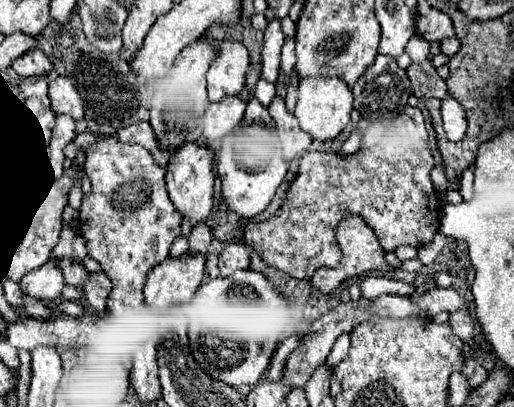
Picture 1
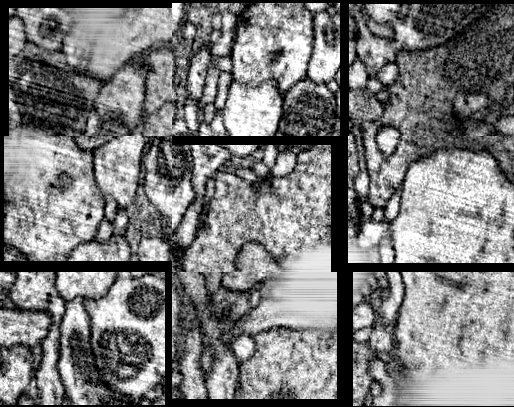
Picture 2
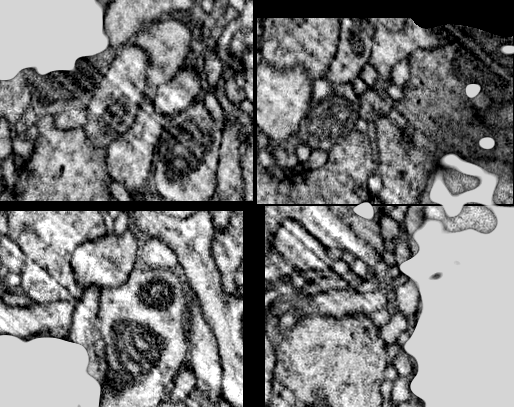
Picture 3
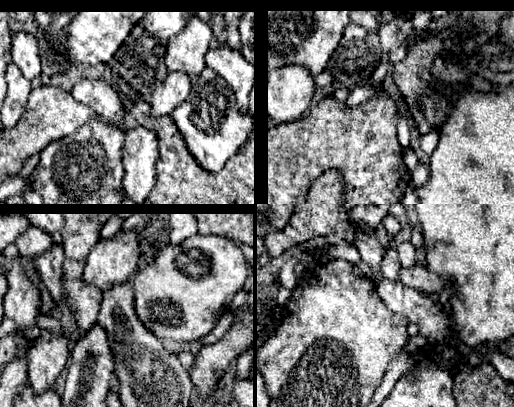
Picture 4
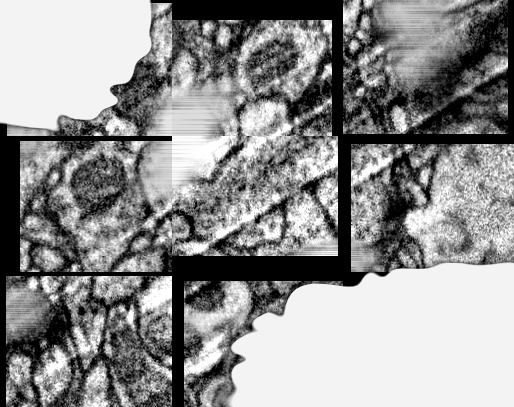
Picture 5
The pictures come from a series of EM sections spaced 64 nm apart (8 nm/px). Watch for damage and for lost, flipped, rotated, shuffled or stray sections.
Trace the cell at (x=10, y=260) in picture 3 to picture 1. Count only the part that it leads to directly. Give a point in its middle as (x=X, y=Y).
(x=99, y=287)

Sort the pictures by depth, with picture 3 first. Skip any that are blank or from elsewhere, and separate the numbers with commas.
3, 2, 1, 5, 4

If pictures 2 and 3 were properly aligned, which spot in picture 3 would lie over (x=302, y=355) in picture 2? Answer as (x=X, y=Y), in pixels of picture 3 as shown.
(x=341, y=346)

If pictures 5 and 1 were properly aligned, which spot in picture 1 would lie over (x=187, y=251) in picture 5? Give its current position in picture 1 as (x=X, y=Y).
(x=249, y=280)

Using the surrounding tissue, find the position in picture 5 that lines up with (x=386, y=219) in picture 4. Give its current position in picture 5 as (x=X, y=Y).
(x=392, y=257)

